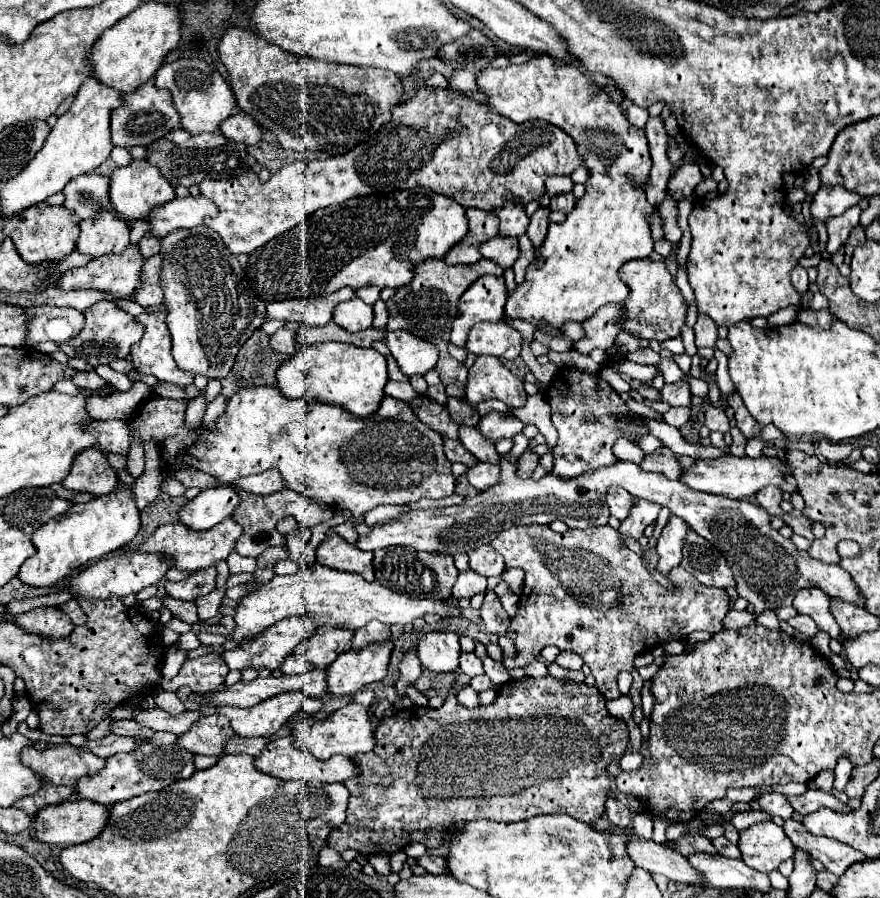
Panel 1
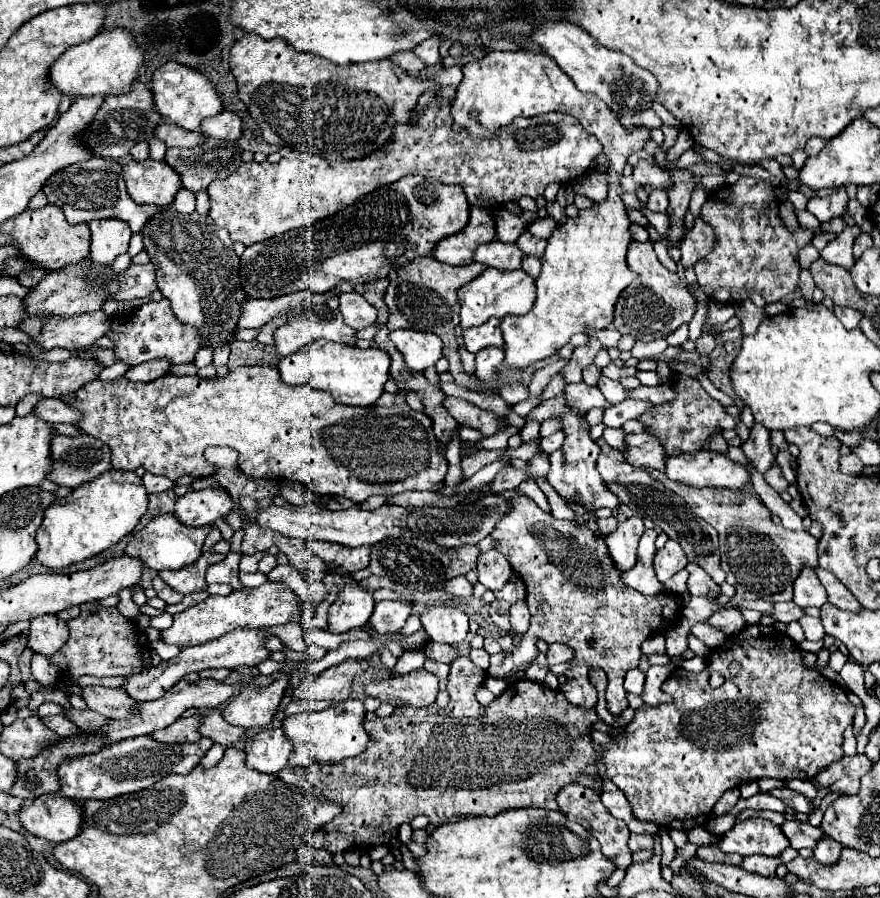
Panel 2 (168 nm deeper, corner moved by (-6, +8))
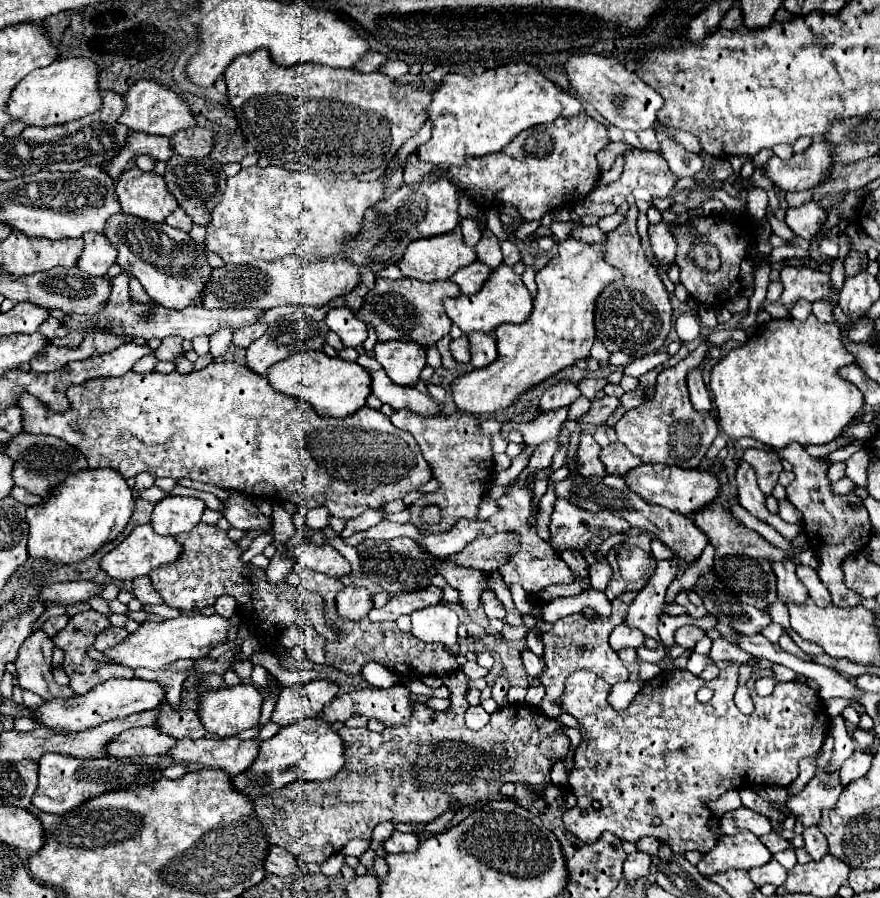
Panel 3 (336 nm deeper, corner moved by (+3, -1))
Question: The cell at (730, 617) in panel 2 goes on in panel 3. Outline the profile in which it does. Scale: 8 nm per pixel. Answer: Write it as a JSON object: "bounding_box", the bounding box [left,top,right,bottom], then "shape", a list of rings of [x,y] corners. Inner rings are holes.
{"bounding_box":[674,626,704,648],"shape":[[[682,626],[674,632],[674,644],[682,646],[682,648],[694,648],[696,642],[700,640],[700,636],[704,636],[704,630],[700,630],[696,626]]]}

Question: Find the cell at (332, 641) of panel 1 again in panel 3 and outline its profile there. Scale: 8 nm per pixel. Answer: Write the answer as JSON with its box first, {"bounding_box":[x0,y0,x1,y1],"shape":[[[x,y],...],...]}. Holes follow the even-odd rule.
{"bounding_box":[336,586,372,620],"shape":[[[348,586],[344,588],[338,598],[336,598],[336,608],[338,608],[338,614],[342,618],[348,618],[348,620],[360,620],[360,618],[366,618],[368,612],[372,610],[372,594],[366,590],[366,588],[358,588],[358,586]]]}

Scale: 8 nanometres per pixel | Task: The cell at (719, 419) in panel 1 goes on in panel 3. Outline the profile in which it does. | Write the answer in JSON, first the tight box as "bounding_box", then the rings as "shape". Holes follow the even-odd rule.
{"bounding_box":[742,450,782,496],"shape":[[[744,450],[742,458],[752,464],[752,468],[756,470],[756,478],[758,478],[758,486],[760,490],[768,496],[772,494],[774,486],[778,484],[778,474],[782,472],[782,464],[778,454],[774,452],[764,452],[764,450]]]}

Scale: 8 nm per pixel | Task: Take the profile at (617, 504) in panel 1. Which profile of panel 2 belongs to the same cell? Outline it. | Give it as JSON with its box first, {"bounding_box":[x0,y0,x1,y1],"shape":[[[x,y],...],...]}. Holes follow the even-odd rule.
{"bounding_box":[597,437,633,483],"shape":[[[603,437],[597,439],[597,443],[601,445],[601,457],[599,457],[597,469],[599,469],[599,473],[601,473],[601,477],[603,477],[605,483],[615,483],[621,473],[633,471],[633,465],[629,465],[629,463],[625,461],[625,457],[623,457],[617,449],[609,447],[609,445],[603,441]]]}

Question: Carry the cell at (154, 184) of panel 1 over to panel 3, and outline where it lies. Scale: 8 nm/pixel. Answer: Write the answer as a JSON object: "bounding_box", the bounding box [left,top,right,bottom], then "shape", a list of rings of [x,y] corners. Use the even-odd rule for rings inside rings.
{"bounding_box":[116,168,178,222],"shape":[[[130,168],[120,176],[116,196],[122,212],[150,222],[164,222],[178,208],[164,178],[154,172],[142,172],[140,168]]]}

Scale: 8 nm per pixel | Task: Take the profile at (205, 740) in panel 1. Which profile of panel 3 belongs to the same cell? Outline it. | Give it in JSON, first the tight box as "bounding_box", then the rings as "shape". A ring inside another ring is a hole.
{"bounding_box":[106,728,176,758],"shape":[[[130,728],[116,736],[116,740],[108,742],[106,754],[112,758],[154,758],[162,756],[176,744],[176,738],[158,732],[156,728]]]}

